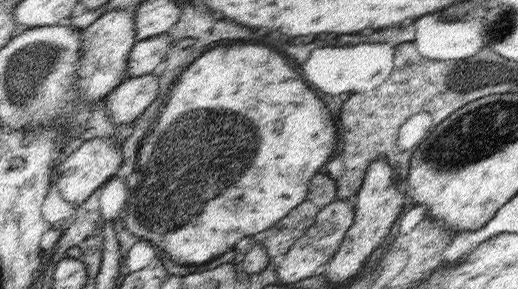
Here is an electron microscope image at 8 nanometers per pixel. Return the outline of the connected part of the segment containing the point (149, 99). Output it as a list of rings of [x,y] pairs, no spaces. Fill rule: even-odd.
[[[156,72],[140,77],[128,77],[102,101],[107,114],[115,125],[132,123],[156,99],[159,76]]]

